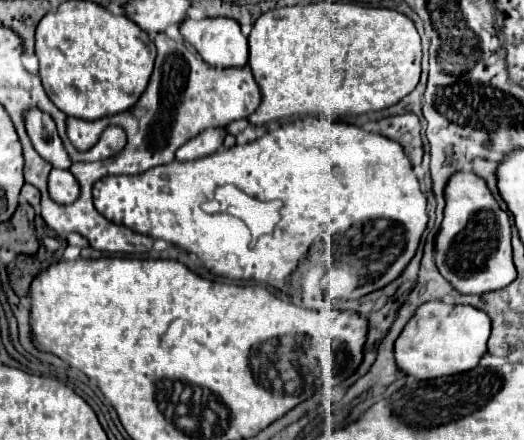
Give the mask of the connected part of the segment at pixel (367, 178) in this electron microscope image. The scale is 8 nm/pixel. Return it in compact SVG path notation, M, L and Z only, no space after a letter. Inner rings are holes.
M300 118L300 120L294 120L294 122L282 124L280 128L272 130L272 132L266 132L262 138L258 138L254 142L248 142L244 146L242 144L236 144L232 148L226 148L224 152L210 154L210 156L204 156L204 158L198 158L198 160L190 160L190 162L178 162L178 160L174 160L170 164L150 168L150 170L146 170L142 174L136 174L136 176L124 176L122 174L122 176L106 176L106 178L100 178L94 184L94 206L96 206L96 210L104 218L108 218L114 224L122 224L122 226L126 226L126 228L130 228L130 230L134 230L138 234L144 234L144 236L150 236L150 238L158 238L158 240L166 240L166 242L172 242L174 246L180 246L180 248L184 248L188 252L194 252L204 262L204 266L212 274L216 274L216 276L224 276L224 278L232 278L232 280L256 280L256 282L264 282L264 284L274 286L278 292L286 292L290 274L296 270L296 266L300 264L300 260L304 258L304 254L308 252L312 244L318 242L318 247L321 246L322 241L326 241L326 236L333 236L334 243L334 234L344 234L352 226L362 226L364 228L364 272L358 272L356 274L356 284L354 284L354 290L350 292L350 298L358 298L362 294L370 294L370 292L374 292L378 288L384 288L392 280L396 280L402 274L402 270L406 268L406 264L410 262L410 258L414 256L414 252L416 252L416 248L420 244L420 236L426 230L426 222L428 222L426 196L420 190L420 182L414 176L412 164L410 164L410 160L406 160L406 154L402 152L402 146L400 144L394 144L394 140L386 140L380 134L370 134L370 132L364 132L364 130L360 130L356 126L350 126L350 124L328 122L326 118ZM220 184L234 184L240 190L250 192L250 196L256 198L256 200L280 200L282 202L280 219L282 217L282 220L278 220L274 232L270 232L270 236L264 236L264 238L259 238L261 236L258 236L256 244L252 244L250 228L240 218L230 216L230 214L208 214L208 212L202 212L200 210L200 204L206 202L206 200L210 200L212 194L214 194L214 188L220 186Z

